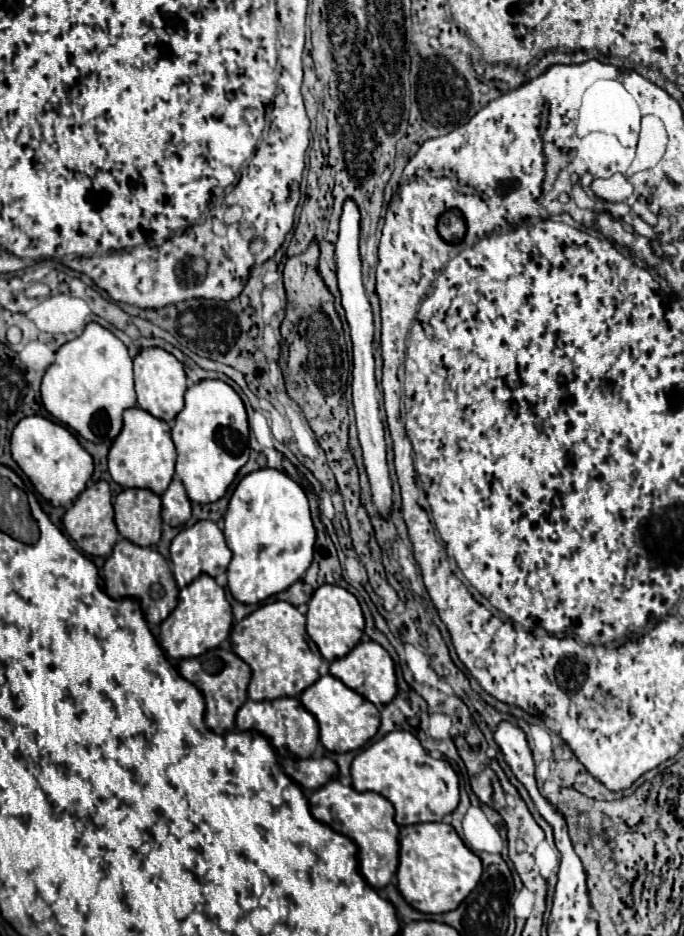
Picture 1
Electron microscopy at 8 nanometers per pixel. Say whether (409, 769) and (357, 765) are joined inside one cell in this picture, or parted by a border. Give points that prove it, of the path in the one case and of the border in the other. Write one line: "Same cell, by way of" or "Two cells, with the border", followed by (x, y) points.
Same cell, by way of (394, 764)

